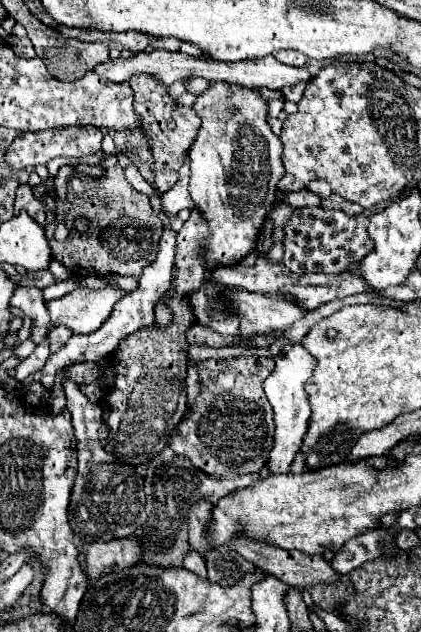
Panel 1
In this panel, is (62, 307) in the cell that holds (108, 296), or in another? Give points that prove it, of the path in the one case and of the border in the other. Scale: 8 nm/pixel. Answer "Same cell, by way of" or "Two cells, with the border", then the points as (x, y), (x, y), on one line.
Same cell, by way of (85, 301)

